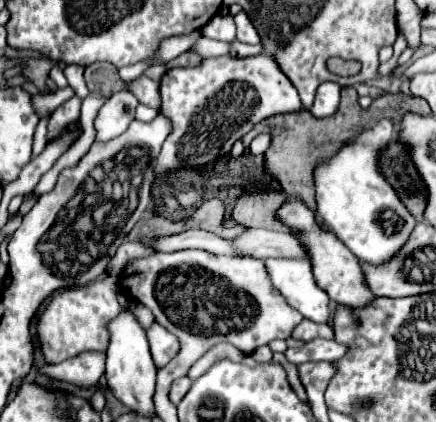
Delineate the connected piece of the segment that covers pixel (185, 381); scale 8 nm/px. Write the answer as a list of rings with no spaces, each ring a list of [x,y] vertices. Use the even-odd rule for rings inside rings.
[[[180,377],[180,379],[176,379],[176,383],[172,383],[172,389],[170,389],[170,399],[172,399],[172,403],[180,403],[182,401],[182,397],[188,393],[188,389],[192,387],[192,383],[194,383],[194,379],[190,379],[190,377]]]

